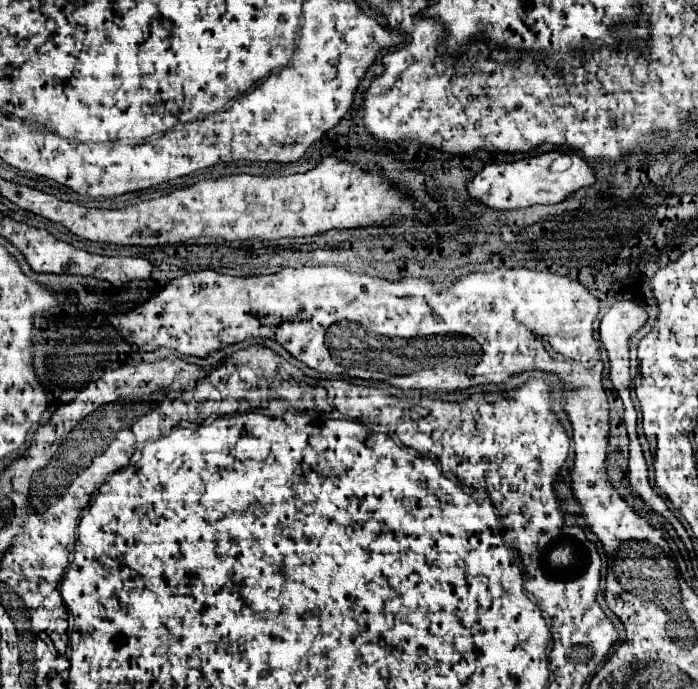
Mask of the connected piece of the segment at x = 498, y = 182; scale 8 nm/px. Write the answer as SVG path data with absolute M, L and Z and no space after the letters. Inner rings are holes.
M543 153L537 157L529 157L523 161L515 163L491 163L483 167L475 179L467 183L467 193L481 205L489 209L521 209L521 207L531 207L537 203L551 205L563 201L567 195L575 193L581 187L587 187L595 181L593 171L587 167L587 163L571 155L571 165L565 171L553 171L551 165L559 157L559 153ZM475 181L475 183L473 183Z

